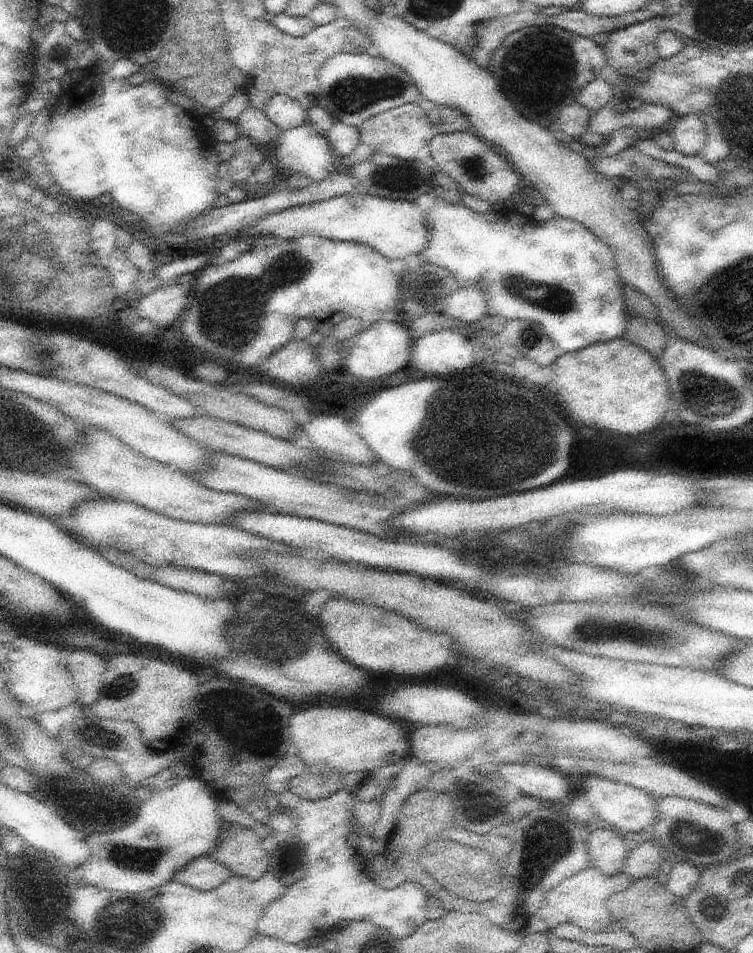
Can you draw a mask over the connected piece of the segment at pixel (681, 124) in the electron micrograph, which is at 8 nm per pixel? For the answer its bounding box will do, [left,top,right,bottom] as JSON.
[669,114,707,156]

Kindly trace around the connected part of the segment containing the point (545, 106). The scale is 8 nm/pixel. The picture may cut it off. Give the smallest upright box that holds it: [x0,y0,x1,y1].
[487,26,605,128]

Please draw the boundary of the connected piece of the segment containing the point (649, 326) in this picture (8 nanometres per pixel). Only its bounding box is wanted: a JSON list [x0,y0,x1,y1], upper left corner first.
[623,314,667,360]

